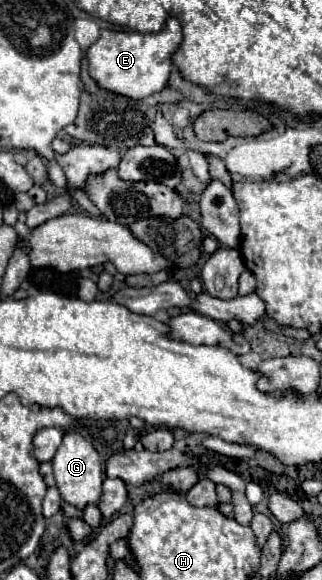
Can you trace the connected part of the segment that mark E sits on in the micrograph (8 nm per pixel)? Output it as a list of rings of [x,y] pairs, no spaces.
[[[168,17],[164,29],[158,33],[102,31],[100,39],[88,47],[88,71],[102,89],[130,99],[144,99],[166,87],[172,71],[172,57],[178,51],[180,41],[182,31],[176,17]]]

